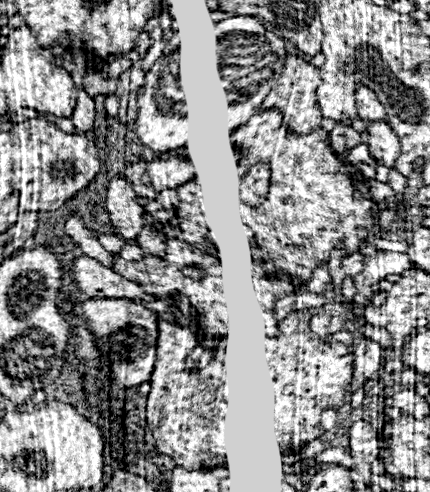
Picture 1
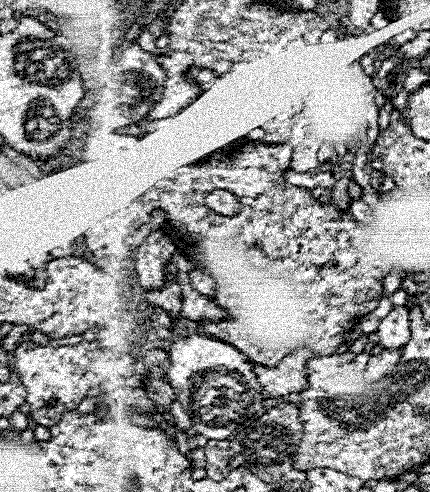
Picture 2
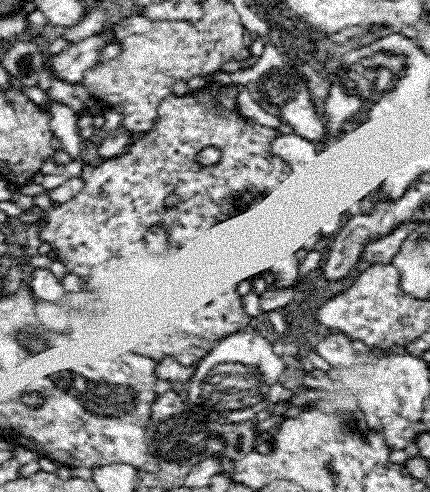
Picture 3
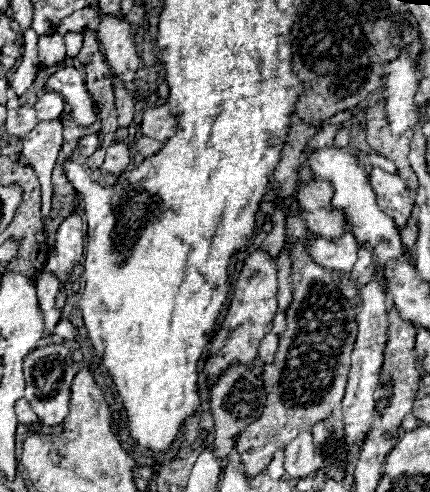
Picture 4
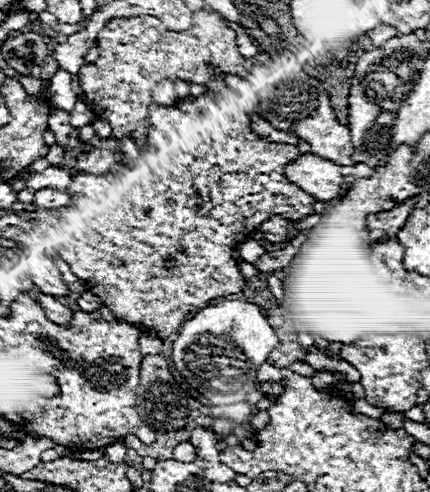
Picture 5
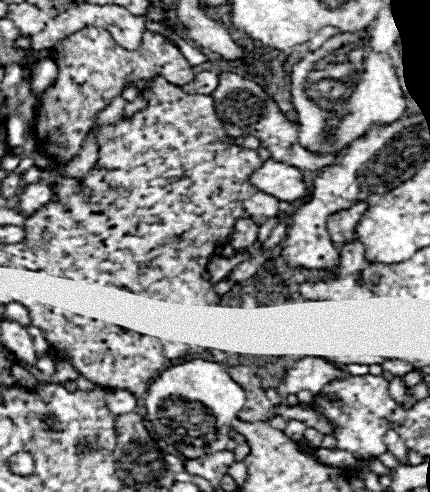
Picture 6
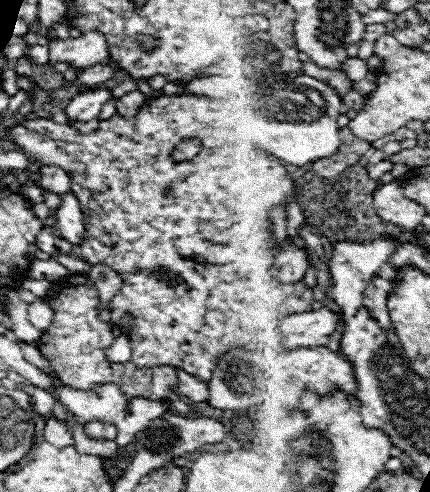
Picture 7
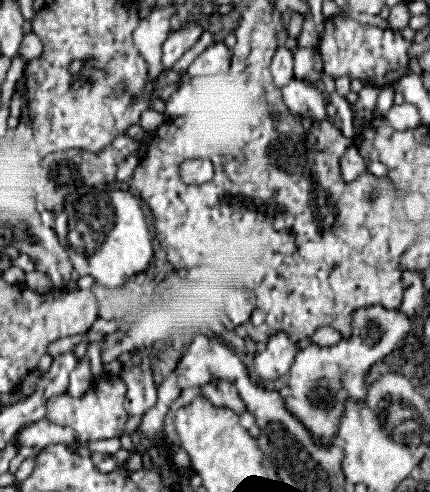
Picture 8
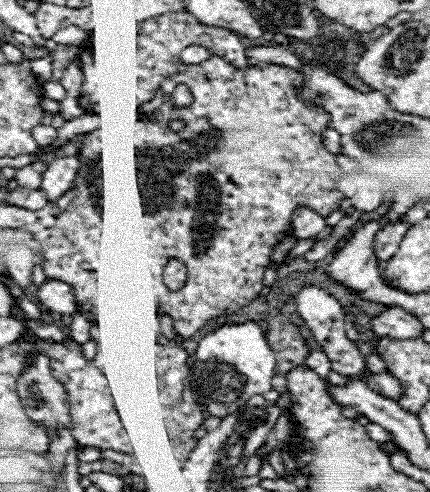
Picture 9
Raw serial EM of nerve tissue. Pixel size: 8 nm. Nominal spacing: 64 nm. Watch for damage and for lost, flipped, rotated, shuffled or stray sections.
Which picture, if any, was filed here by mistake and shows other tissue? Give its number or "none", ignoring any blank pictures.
4

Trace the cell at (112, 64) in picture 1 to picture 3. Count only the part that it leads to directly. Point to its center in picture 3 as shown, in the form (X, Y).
(319, 381)

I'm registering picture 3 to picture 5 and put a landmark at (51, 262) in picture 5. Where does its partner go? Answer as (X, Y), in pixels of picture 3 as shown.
(49, 265)

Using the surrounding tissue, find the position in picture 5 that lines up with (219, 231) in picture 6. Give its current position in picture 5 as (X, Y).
(254, 222)

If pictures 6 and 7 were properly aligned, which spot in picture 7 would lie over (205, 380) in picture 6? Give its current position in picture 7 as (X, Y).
(297, 148)

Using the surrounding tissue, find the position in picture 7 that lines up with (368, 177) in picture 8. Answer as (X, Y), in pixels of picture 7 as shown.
(111, 302)

